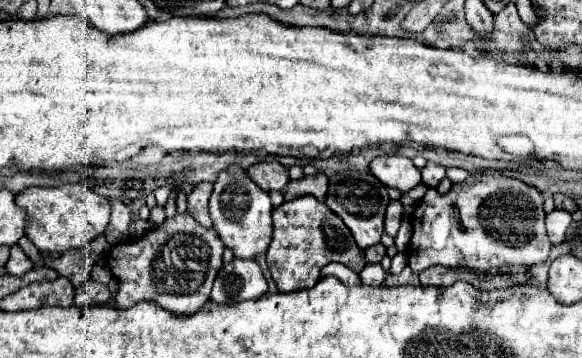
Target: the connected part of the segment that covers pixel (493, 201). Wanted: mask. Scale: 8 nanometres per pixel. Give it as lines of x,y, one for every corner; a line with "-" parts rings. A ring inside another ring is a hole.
471,174
465,182
453,184
447,194
427,188
419,202
419,226
413,226
407,260
415,274
437,264
487,272
501,266
531,268
543,264
549,250
539,190
507,176

